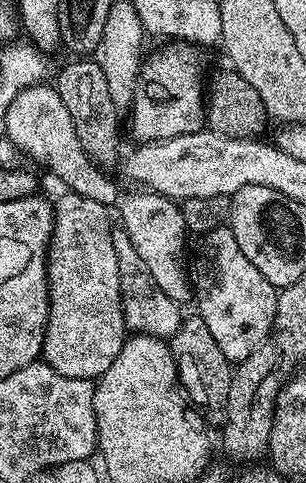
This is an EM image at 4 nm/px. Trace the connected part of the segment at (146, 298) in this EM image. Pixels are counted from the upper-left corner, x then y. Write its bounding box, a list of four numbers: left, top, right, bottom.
[111,226,184,338]

